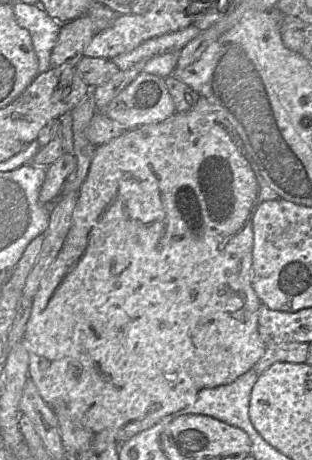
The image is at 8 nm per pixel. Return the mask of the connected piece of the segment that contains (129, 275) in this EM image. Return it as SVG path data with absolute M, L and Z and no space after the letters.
M200 95L188 112L175 112L165 121L141 125L97 146L78 193L69 232L33 298L23 336L29 355L28 377L43 400L52 409L68 407L72 419L93 433L111 430L118 443L123 443L165 416L193 404L201 390L230 384L251 370L266 352L258 331L261 301L252 286L252 219L260 203L274 199L280 198L250 166L241 142L222 110Z

